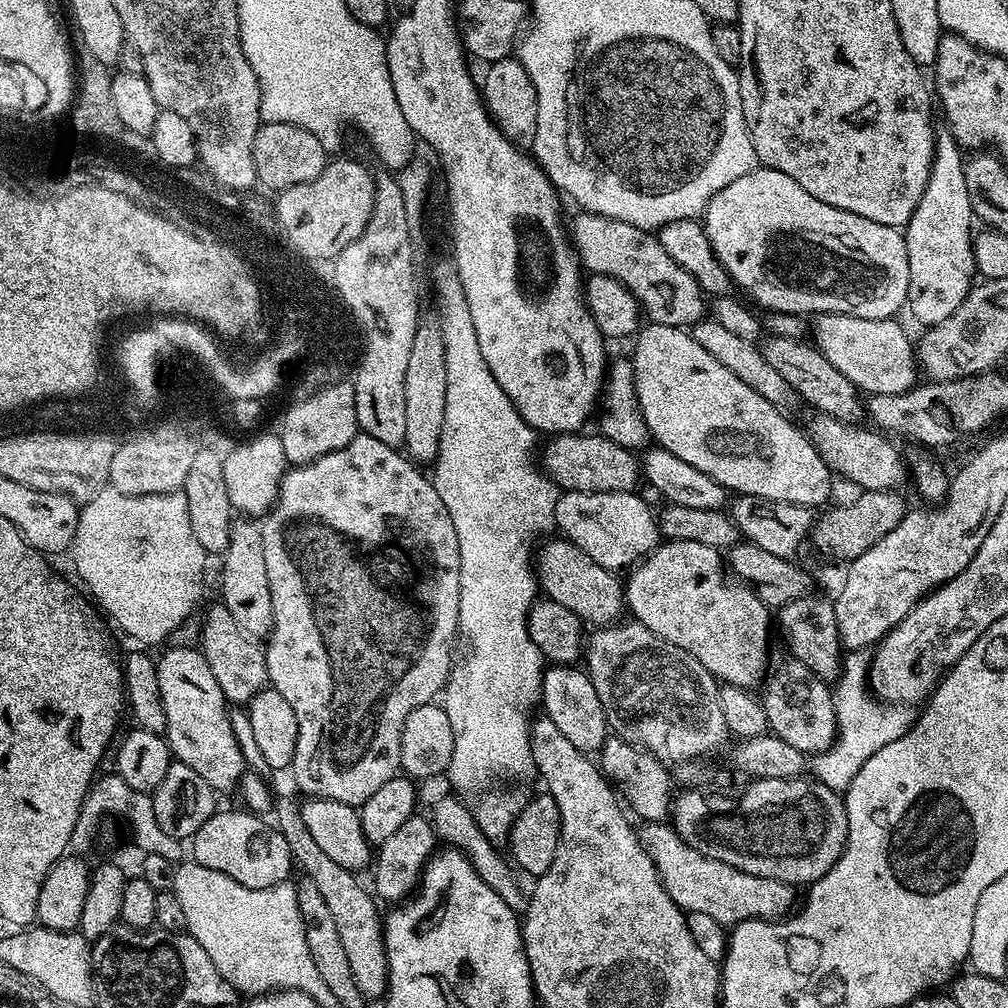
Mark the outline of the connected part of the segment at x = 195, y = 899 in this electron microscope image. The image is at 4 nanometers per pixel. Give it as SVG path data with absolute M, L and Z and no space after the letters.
M184 862L172 873L171 891L178 898L178 906L182 906L188 935L196 939L198 946L202 946L206 954L210 954L210 962L214 962L217 970L229 980L237 992L271 994L277 990L291 990L304 992L318 1001L325 999L322 978L318 978L318 970L314 970L314 958L310 958L310 950L306 946L305 923L298 910L295 883L285 882L271 884L269 888L253 888L240 884L217 868Z

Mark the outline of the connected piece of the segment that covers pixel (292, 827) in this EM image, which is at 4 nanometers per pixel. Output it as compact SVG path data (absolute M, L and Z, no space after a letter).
M277 795L274 800L275 812L276 831L282 834L282 838L286 838L286 846L290 846L293 861L298 865L299 871L301 868L303 875L314 882L318 894L322 894L322 899L334 918L338 938L342 940L342 950L346 952L346 962L350 964L350 974L354 976L354 986L358 986L365 1001L379 1001L388 991L388 955L384 949L382 912L380 916L373 893L369 889L368 893L356 881L357 873L347 872L345 868L338 866L338 862L322 854L322 849L315 844L310 830L306 830L306 822L302 822L298 800L292 796Z

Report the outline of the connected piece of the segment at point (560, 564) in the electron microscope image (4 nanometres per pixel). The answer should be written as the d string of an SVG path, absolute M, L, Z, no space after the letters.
M549 539L539 549L534 564L537 581L545 591L545 597L578 614L580 620L591 627L609 627L617 623L626 608L626 594L623 583L618 580L620 578L607 568L598 566L570 541L555 539Z

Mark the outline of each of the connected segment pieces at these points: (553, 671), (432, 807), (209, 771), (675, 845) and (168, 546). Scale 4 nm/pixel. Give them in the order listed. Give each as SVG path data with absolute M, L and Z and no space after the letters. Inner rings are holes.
M552 666L545 671L542 689L543 715L554 722L554 726L562 730L563 737L571 745L578 746L580 752L596 754L609 739L610 729L604 717L602 702L598 702L598 693L594 691L594 682L590 682L587 671L580 669L579 672L578 669L576 666Z
M441 775L427 776L421 779L418 786L418 802L422 808L426 807L425 810L422 810L425 819L430 822L441 841L446 840L450 844L456 842L458 845L464 846L467 852L465 853L466 858L475 872L495 892L503 893L505 891L504 870L506 868L503 858L495 849L497 848L495 843L477 826L471 809L459 797L448 793L449 788L448 782Z
M199 647L172 648L156 660L158 690L166 710L166 739L169 749L179 763L190 766L217 793L223 794L237 787L246 771L244 755L238 750L238 738L230 726L229 705L222 694L222 686L210 674Z
M645 823L638 835L654 862L662 886L685 913L710 914L710 918L715 918L719 924L735 926L744 920L779 920L793 911L793 885L774 878L746 874L726 862L710 858L685 844L667 823Z
M111 488L101 489L79 509L68 551L75 572L97 607L112 616L130 637L158 644L182 618L193 613L193 608L187 599L179 605L163 604L154 596L162 598L166 586L178 586L178 592L187 593L192 580L203 574L208 554L194 538L182 490L136 496L136 502L124 502L126 506L118 506L116 493ZM122 510L126 516L118 516Z

